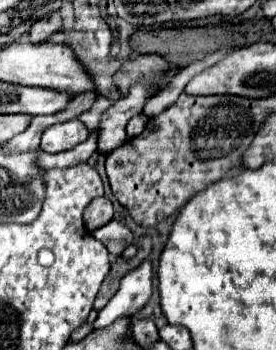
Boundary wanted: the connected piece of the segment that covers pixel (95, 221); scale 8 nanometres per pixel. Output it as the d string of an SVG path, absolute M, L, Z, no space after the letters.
M97 197L97 199L93 199L93 201L87 205L87 209L85 209L85 213L83 213L83 219L85 219L87 231L91 231L91 233L93 233L95 229L107 225L107 223L113 219L113 205L111 205L111 201L109 201L107 197Z

